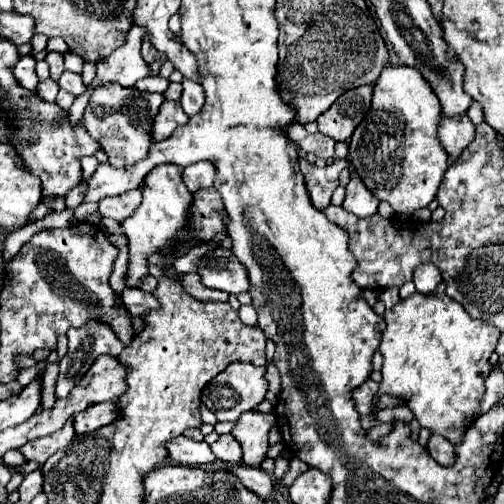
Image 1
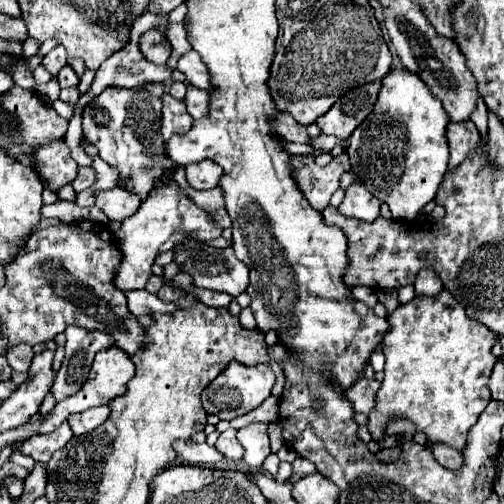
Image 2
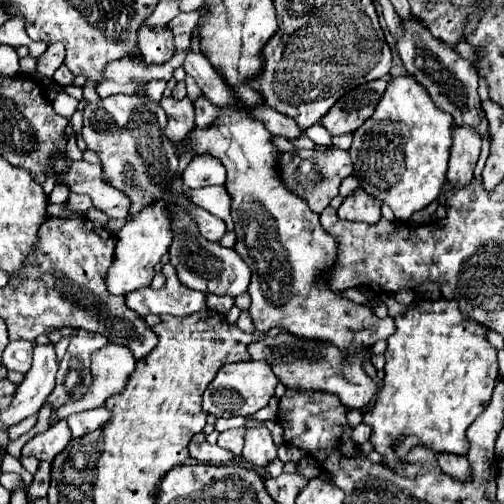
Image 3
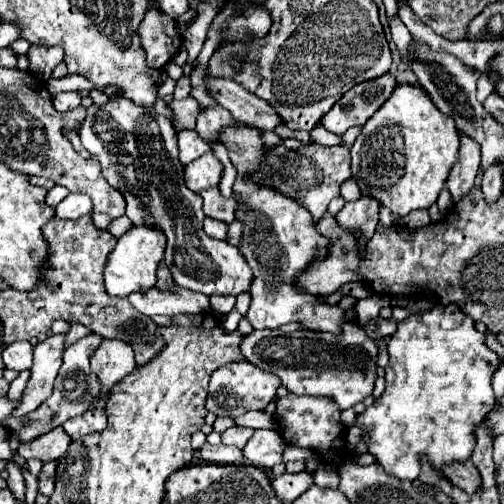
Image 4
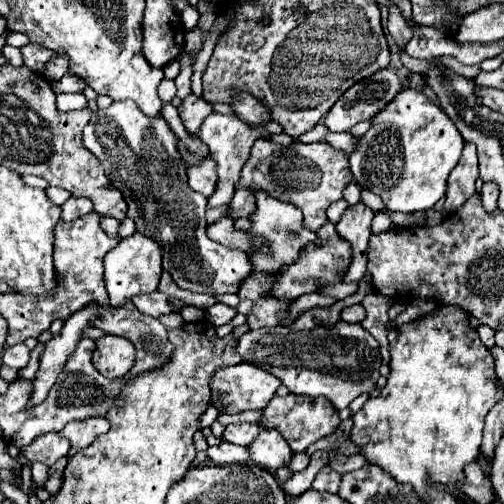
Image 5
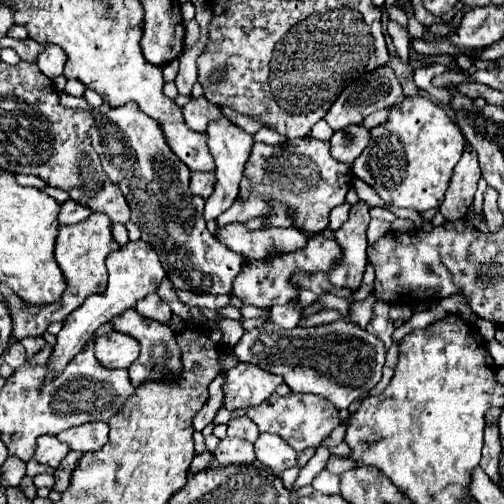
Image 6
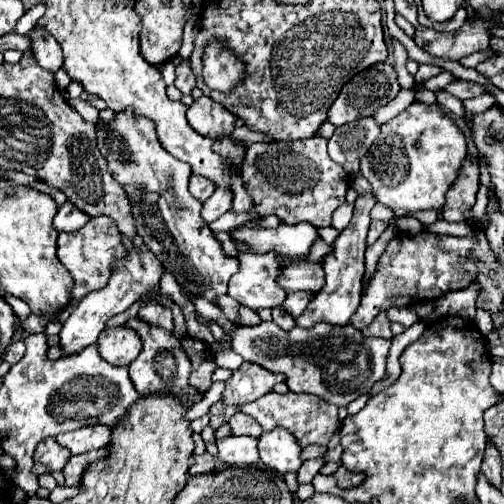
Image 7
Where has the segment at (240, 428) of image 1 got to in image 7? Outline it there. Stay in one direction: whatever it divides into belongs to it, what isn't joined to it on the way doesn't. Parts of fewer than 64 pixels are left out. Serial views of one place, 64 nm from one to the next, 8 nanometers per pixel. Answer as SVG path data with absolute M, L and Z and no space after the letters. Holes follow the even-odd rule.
M284 428L264 432L258 438L258 452L260 452L260 460L278 474L296 472L302 466L300 460L302 448L296 444L290 432L284 432Z

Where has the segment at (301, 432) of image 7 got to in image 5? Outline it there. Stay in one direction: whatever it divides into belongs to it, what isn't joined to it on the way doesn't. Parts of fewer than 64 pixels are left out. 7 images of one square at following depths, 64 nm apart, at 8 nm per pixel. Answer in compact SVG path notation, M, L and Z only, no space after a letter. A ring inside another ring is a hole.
M288 394L286 398L272 398L268 408L264 408L262 416L262 428L276 428L284 436L292 452L304 452L304 448L314 444L318 438L330 436L338 428L338 424L340 424L338 410L332 406L330 400L296 394Z

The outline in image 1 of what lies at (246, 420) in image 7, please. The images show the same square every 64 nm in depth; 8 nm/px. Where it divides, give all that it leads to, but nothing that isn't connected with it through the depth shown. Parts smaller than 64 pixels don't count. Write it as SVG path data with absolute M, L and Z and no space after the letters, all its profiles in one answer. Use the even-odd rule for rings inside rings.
M232 434L218 436L218 440L212 444L212 452L218 460L224 460L224 462L236 464L236 462L242 460L240 444L236 444L236 440L232 440Z

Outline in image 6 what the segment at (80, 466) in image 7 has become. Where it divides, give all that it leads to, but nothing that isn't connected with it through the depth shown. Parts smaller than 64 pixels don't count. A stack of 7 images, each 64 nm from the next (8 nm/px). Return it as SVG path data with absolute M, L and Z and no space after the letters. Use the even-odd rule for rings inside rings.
M74 450L68 452L68 456L60 462L60 468L54 470L54 486L52 486L52 490L62 492L62 490L68 488L68 484L70 484L70 476L72 476L72 470L76 468L76 464L78 464L80 458L82 458L82 454L78 454L78 452L74 452Z

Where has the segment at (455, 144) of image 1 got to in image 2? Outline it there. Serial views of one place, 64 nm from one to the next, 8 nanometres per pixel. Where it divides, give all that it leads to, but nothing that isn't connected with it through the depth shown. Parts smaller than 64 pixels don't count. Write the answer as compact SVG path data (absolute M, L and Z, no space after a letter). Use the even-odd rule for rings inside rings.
M472 120L448 122L446 140L450 148L448 170L452 170L456 168L456 164L460 164L460 160L464 160L464 156L468 156L468 152L472 152L472 148L476 148L476 140L480 140L480 132L476 130Z

